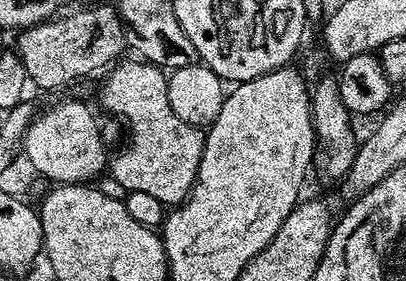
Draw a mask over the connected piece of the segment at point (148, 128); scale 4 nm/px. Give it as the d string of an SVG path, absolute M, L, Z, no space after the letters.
M132 59L116 63L106 73L107 81L99 92L99 100L107 114L118 118L126 131L127 128L131 131L128 136L126 133L125 143L118 149L120 152L110 157L109 175L121 182L127 193L140 191L157 198L165 206L178 206L195 185L205 132L202 127L183 122L174 114L169 104L168 77L164 70L142 59Z

